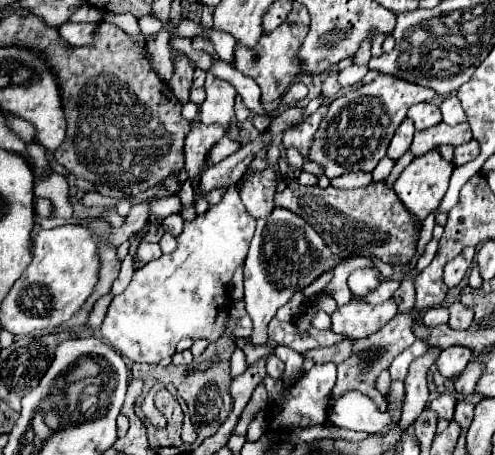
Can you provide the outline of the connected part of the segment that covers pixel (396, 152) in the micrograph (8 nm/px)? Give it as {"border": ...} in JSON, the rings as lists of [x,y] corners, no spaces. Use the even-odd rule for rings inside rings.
{"border":[[[405,119],[399,129],[395,131],[393,139],[391,139],[391,145],[389,145],[389,151],[387,151],[387,157],[397,161],[411,145],[411,139],[413,139],[413,133],[415,133],[415,127],[411,123],[411,119]]]}

